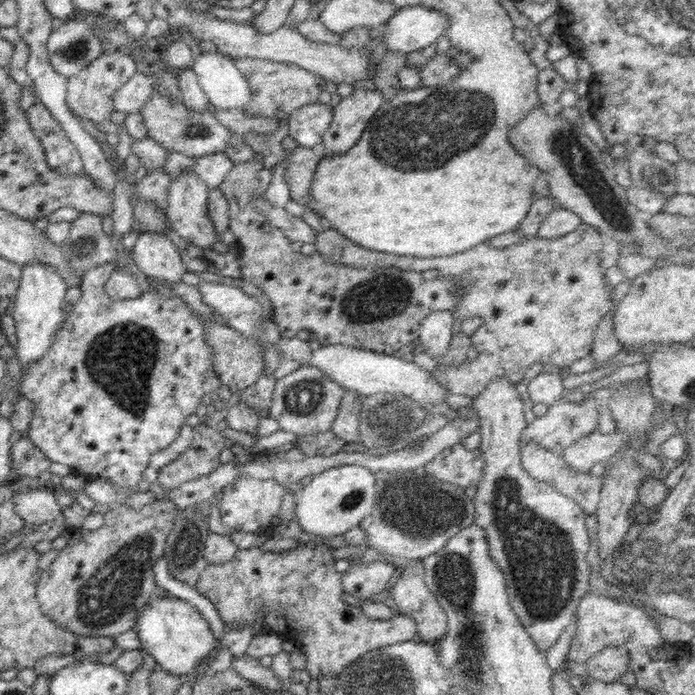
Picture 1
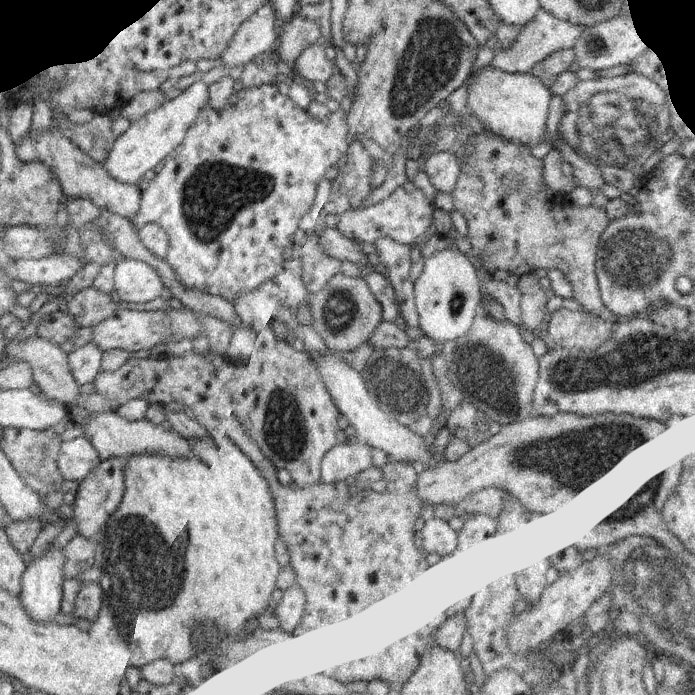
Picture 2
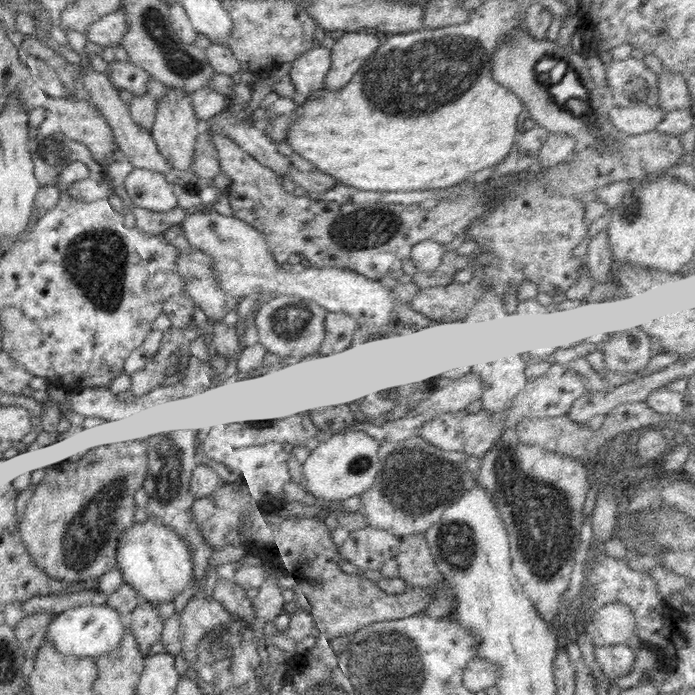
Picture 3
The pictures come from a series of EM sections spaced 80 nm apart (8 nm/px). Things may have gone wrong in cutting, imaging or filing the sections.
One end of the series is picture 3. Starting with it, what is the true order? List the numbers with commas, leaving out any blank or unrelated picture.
3, 1, 2

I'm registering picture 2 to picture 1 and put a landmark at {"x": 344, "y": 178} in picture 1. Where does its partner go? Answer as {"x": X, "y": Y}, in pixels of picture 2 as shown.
{"x": 144, "y": 475}

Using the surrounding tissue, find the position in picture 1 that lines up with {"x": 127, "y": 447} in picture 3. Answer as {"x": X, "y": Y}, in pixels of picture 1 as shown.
{"x": 142, "y": 518}

